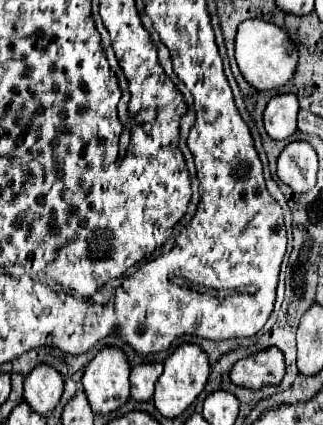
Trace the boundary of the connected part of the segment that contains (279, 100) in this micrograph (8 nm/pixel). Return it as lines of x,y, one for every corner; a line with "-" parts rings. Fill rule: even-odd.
283,93
271,97
265,109
265,129
271,139
285,139
297,131
299,103
295,93

